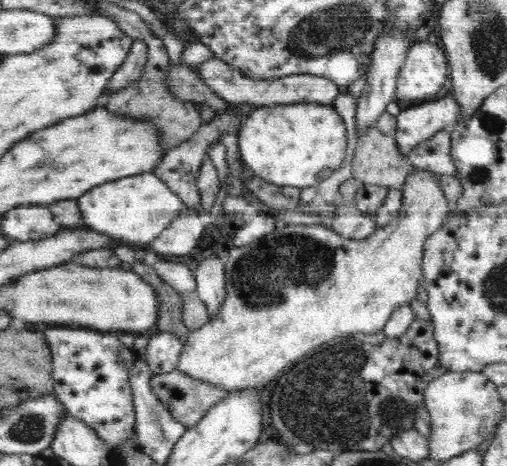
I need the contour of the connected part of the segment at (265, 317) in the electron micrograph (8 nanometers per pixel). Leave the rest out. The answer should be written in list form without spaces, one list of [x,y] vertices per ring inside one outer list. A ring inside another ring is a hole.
[[[418,167],[411,170],[405,179],[404,187],[401,189],[402,204],[397,217],[383,228],[377,228],[371,237],[367,237],[363,241],[347,239],[347,237],[342,237],[331,228],[326,228],[323,225],[308,227],[307,225],[291,224],[269,233],[265,238],[259,238],[243,247],[236,246],[235,249],[231,249],[225,271],[226,297],[221,310],[217,311],[207,323],[190,331],[175,369],[185,377],[203,380],[205,383],[213,384],[213,386],[223,388],[225,391],[233,392],[247,388],[260,388],[263,387],[263,383],[277,378],[281,373],[286,372],[297,362],[303,360],[303,355],[313,351],[313,347],[319,347],[321,343],[327,343],[333,337],[339,338],[339,335],[347,335],[347,333],[362,337],[383,330],[395,309],[408,305],[412,300],[417,299],[417,289],[424,285],[422,258],[424,257],[425,241],[428,241],[433,233],[441,229],[451,215],[452,207],[448,198],[445,197],[444,190],[439,187],[438,175],[439,173],[433,173],[432,170],[419,169]]]

